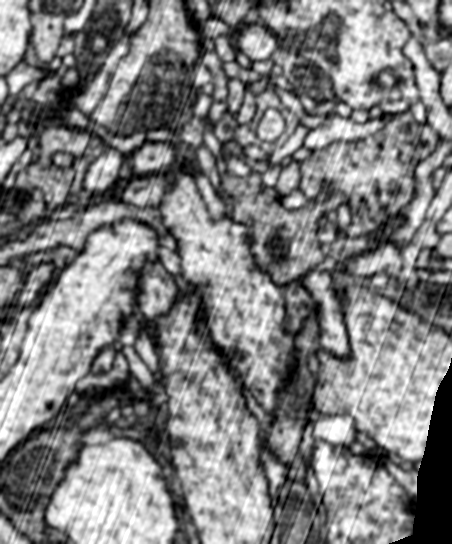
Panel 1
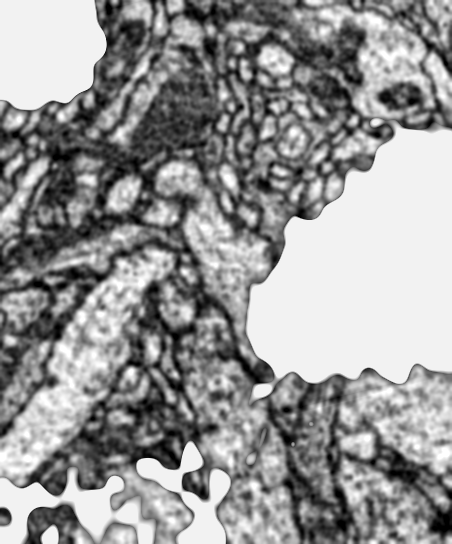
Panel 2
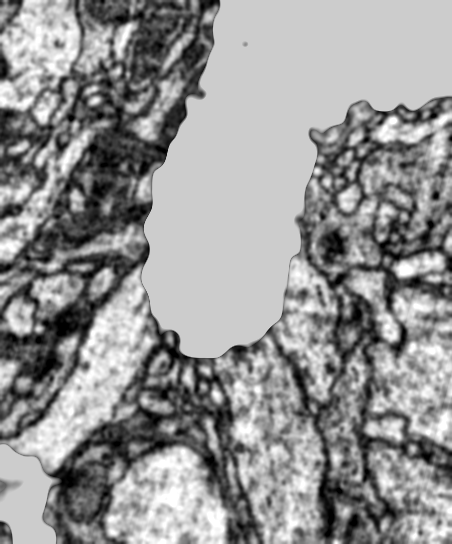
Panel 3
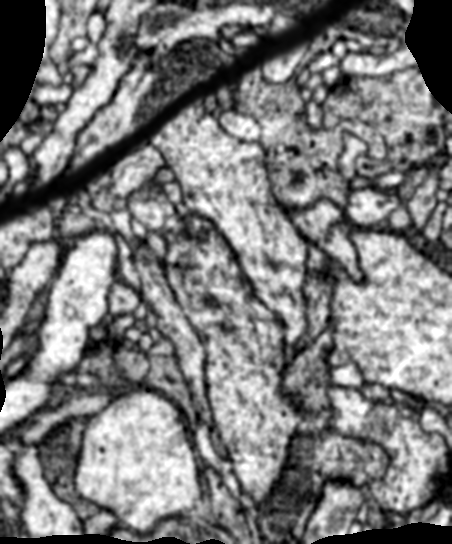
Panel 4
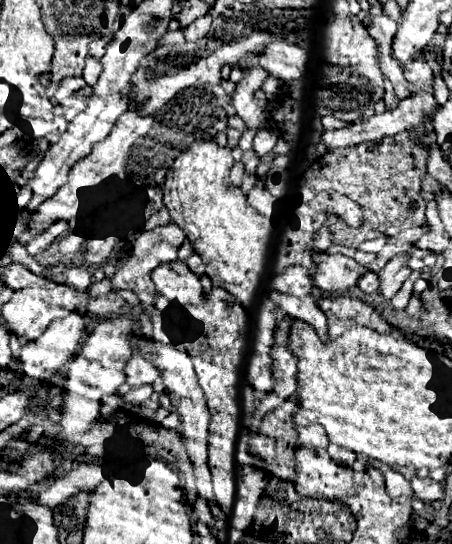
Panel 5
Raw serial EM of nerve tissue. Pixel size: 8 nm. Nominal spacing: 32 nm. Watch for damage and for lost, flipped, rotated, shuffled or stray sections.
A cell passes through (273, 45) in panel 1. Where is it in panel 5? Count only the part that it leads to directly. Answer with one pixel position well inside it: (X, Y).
(283, 60)

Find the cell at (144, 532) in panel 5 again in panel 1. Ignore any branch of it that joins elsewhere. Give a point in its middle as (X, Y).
(113, 504)

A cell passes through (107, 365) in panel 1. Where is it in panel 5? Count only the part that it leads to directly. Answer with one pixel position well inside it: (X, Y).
(140, 372)

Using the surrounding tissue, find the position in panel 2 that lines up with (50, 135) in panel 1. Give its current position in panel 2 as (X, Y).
(73, 155)

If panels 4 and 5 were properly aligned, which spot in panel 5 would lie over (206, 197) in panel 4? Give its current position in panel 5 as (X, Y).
(232, 276)

